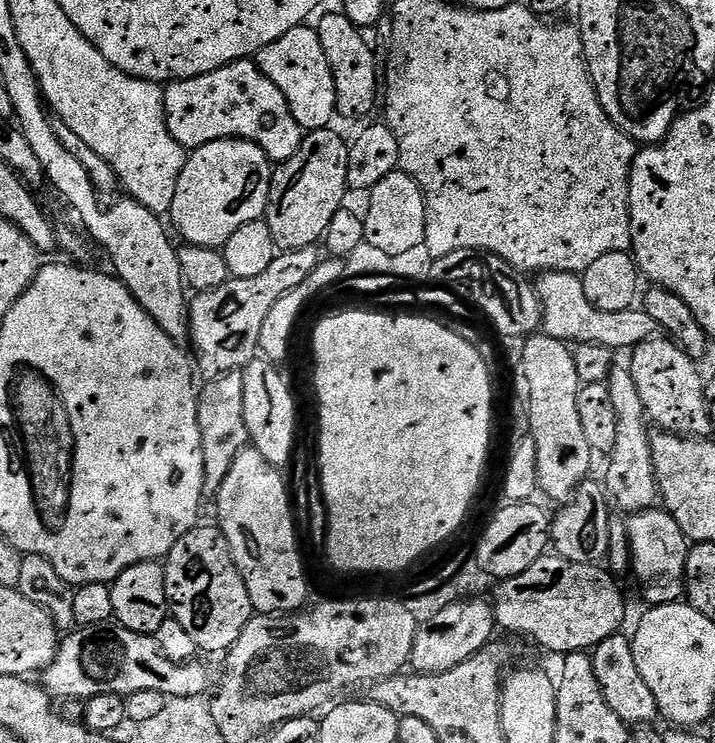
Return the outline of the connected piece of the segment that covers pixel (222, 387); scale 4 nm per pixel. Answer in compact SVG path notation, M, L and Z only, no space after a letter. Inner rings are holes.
M243 371L227 372L203 381L198 402L198 430L202 430L202 466L204 467L204 491L214 498L234 466L234 458L249 447L250 441L245 419L245 382Z

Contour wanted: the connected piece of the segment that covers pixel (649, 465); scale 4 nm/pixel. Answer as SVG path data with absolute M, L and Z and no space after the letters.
M613 363L608 371L607 386L610 398L614 402L614 414L618 417L618 439L614 441L614 450L607 457L608 480L606 491L611 503L617 509L628 514L643 512L651 508L658 500L656 471L652 461L652 438L650 421L646 414L646 406L642 406L642 398L638 395L638 385L634 383L631 367Z

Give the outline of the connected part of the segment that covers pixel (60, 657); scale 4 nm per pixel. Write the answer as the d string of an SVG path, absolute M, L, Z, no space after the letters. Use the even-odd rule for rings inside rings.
M115 622L94 628L77 627L61 639L54 662L50 662L50 666L42 673L42 687L49 696L61 701L73 699L83 702L98 694L118 694L125 697L138 694L138 690L154 690L165 698L203 697L204 691L213 687L214 676L212 680L207 666L199 664L198 661L199 659L193 658L186 664L170 662L162 654L155 635L143 636L134 630L126 630Z

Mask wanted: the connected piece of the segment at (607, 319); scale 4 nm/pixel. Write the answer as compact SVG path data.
M546 272L535 281L534 287L544 315L543 331L559 340L571 342L573 345L597 344L613 350L631 350L657 335L654 318L650 318L650 314L646 314L639 307L633 306L621 312L598 310L590 302L590 298L586 298L584 281L577 273Z

